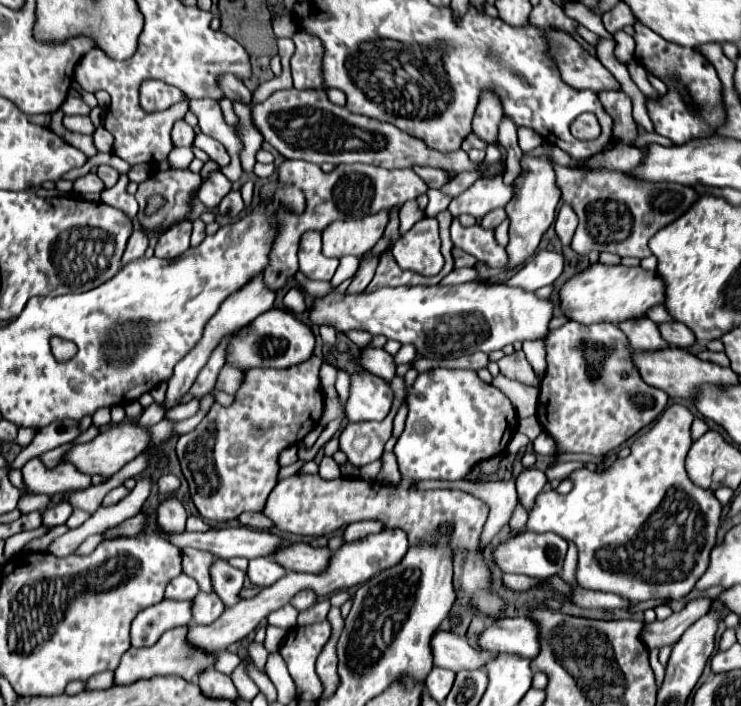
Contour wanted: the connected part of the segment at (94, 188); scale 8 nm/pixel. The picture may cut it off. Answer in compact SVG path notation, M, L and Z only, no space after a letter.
M87 173L85 177L79 177L75 181L75 187L73 187L73 191L79 193L79 195L83 195L83 193L101 193L103 189L105 189L105 185L95 173Z

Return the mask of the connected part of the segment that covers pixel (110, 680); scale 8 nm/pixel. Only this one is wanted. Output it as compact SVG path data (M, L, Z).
M105 671L92 676L86 682L86 690L108 689L113 685L113 683L114 683L114 672Z

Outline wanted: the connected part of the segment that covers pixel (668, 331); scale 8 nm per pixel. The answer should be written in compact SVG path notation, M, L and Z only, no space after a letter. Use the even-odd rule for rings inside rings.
M667 321L667 323L659 323L659 333L663 335L663 339L667 343L671 343L673 347L691 347L695 343L691 331L687 331L687 327L683 327L683 323L677 323L677 321Z

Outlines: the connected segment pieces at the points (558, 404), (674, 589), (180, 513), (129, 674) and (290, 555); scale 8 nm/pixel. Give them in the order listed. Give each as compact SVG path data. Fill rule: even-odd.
M567 321L547 337L547 371L541 381L537 419L553 437L557 455L607 455L639 429L657 419L669 397L639 379L631 363L631 345L613 323L581 325Z
M675 403L663 411L651 429L637 435L629 457L615 459L615 463L601 473L589 469L575 471L571 475L575 487L567 495L557 491L541 491L537 495L529 509L525 529L537 533L555 531L575 543L575 579L579 587L609 591L629 601L647 601L653 597L681 599L705 573L723 505L713 491L697 487L685 473L685 455L693 443L689 431L691 421L691 411ZM669 489L671 495L675 495L675 507L671 507L671 511L687 507L687 527L693 529L693 533L685 533L687 527L679 527L679 521L671 521L669 511L663 511L665 503L671 503L671 497L665 499ZM663 515L665 521L669 521L667 531Z
M165 497L157 509L157 521L163 531L183 531L187 513L177 497Z
M189 627L169 629L161 635L161 639L153 647L145 647L145 649L131 647L129 651L125 651L125 655L121 657L121 665L115 671L115 683L133 683L135 679L143 679L143 677L147 679L147 677L155 677L155 675L177 675L189 683L195 683L199 673L213 669L213 665L217 661L217 653L207 653L207 651L201 651L201 649L189 645L187 629Z
M289 543L273 553L273 559L281 567L303 573L319 573L323 567L327 567L327 557L331 557L327 547L315 549L307 543Z

